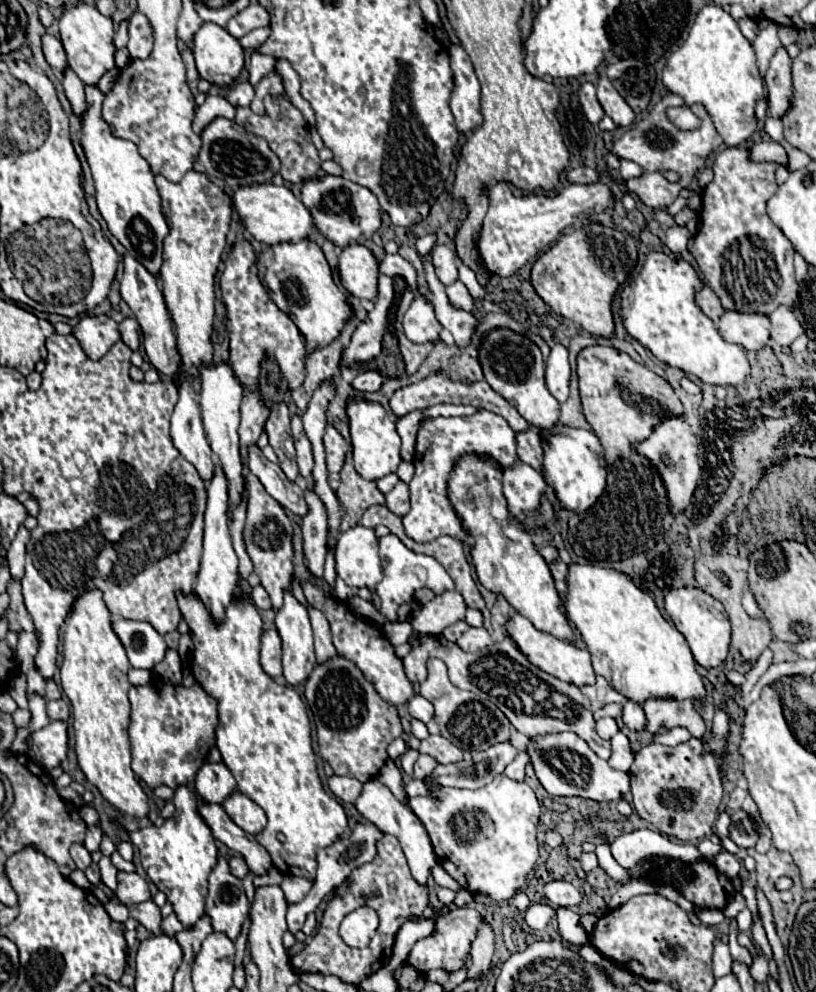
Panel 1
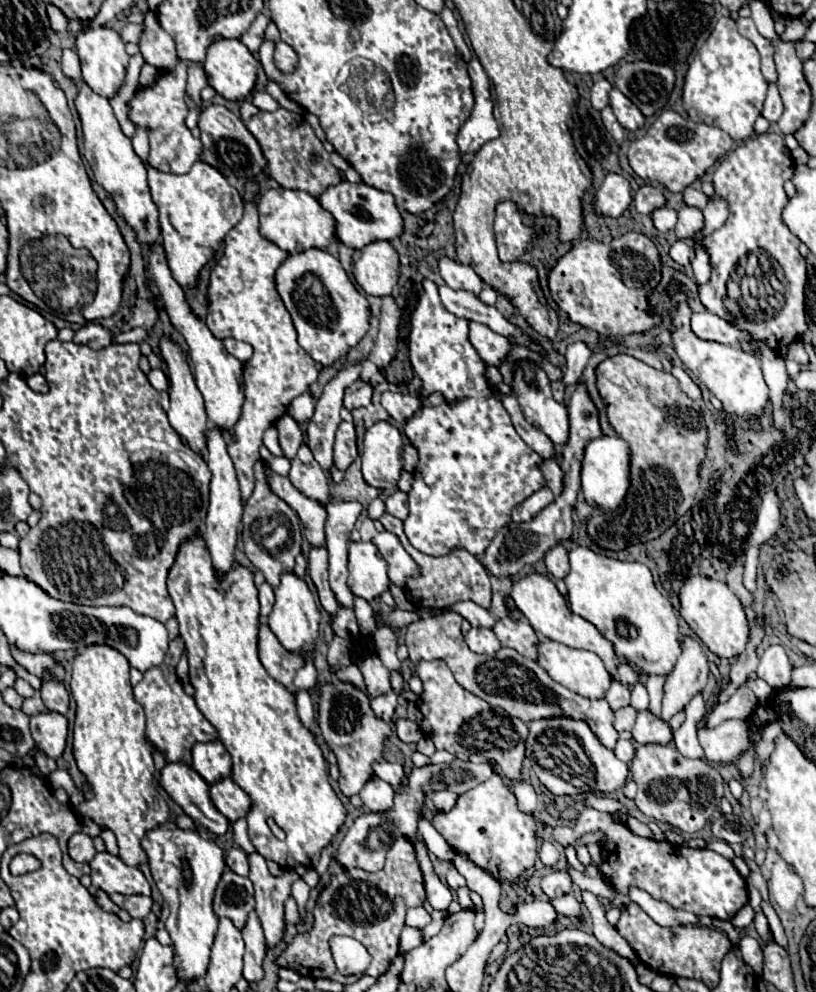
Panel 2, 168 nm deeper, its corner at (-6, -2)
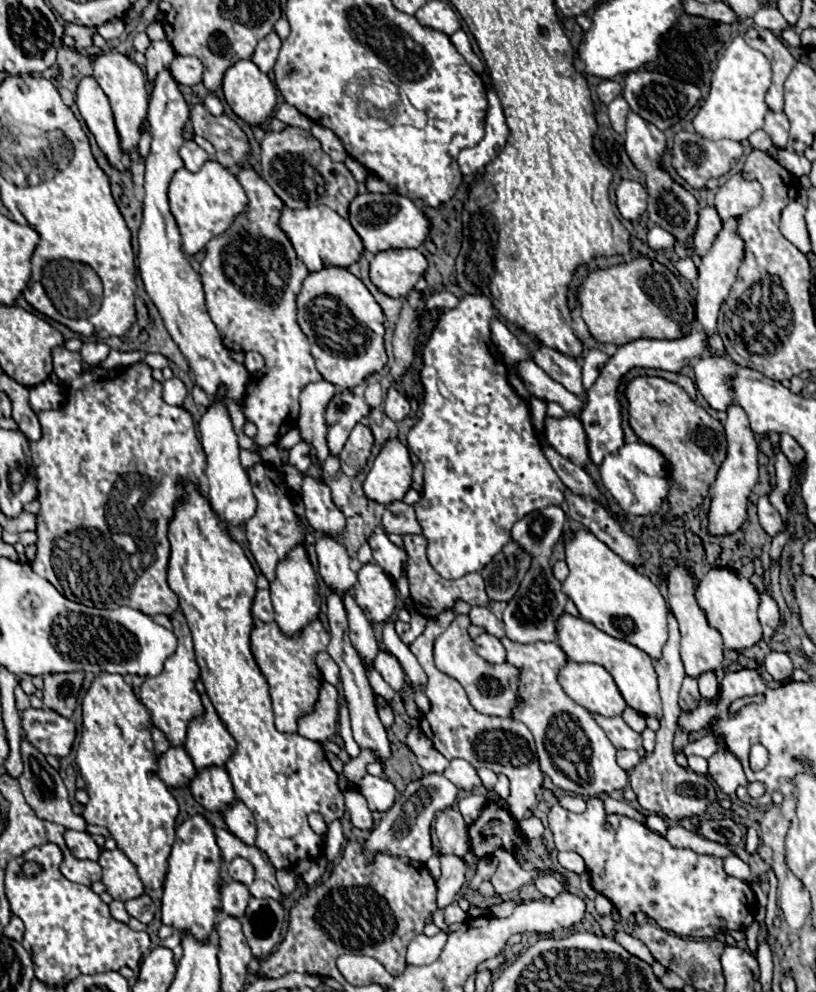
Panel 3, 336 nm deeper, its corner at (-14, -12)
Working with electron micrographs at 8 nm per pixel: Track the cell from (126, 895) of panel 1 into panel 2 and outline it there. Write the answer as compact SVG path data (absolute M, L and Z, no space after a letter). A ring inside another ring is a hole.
M96 853L90 861L92 883L106 893L150 895L150 883L138 867L128 867L110 853Z

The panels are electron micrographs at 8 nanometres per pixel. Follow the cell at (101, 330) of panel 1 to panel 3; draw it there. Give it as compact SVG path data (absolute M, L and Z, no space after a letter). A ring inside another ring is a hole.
M84 343L80 355L82 355L84 363L88 363L88 365L98 365L98 363L102 363L102 361L108 357L108 351L110 351L110 349L108 349L104 343Z

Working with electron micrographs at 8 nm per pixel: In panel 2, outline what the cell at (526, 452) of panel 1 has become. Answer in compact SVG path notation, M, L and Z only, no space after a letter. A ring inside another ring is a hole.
M556 459L542 461L542 475L546 479L546 485L552 489L552 493L558 495L562 491L562 471L560 471Z

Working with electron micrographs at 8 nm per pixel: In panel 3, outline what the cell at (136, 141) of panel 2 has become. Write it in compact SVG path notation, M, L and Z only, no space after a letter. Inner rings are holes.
M206 161L198 173L190 173L186 167L178 169L170 181L168 199L170 211L176 217L182 235L182 247L186 255L202 251L212 237L224 233L234 221L234 217L242 213L248 203L246 191L240 185L240 181L232 175L232 171L228 171L224 165L216 161Z

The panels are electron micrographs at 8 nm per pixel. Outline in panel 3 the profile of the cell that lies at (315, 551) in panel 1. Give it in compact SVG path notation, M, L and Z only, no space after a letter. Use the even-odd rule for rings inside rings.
M330 591L328 593L328 621L330 621L330 633L332 633L332 639L330 639L330 645L328 645L328 655L338 663L340 667L340 677L342 677L342 689L344 689L344 699L348 703L348 709L350 709L350 721L352 721L352 735L354 735L354 741L358 743L360 749L368 749L368 751L374 751L374 755L378 757L380 763L384 763L388 757L390 757L390 741L386 737L386 729L384 725L380 723L378 719L378 713L376 713L376 705L374 705L374 691L368 683L368 677L366 677L366 671L362 667L362 661L358 657L358 653L354 651L350 639L348 639L348 619L346 619L346 609L344 609L344 603L340 601L340 597Z

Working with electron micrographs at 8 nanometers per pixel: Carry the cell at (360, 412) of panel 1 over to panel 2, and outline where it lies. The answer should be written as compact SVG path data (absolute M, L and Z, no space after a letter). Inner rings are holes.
M378 421L364 433L362 475L376 489L390 489L402 473L402 433L388 421Z

